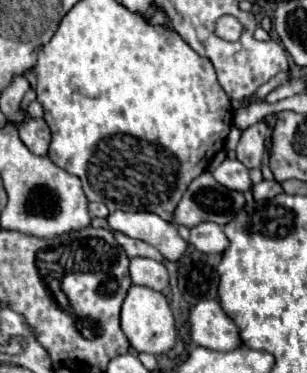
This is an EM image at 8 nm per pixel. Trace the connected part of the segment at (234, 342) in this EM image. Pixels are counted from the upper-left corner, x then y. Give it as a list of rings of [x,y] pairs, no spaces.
[[[216,299],[198,301],[188,313],[190,337],[196,345],[212,351],[232,351],[240,345],[238,327],[226,317]]]

